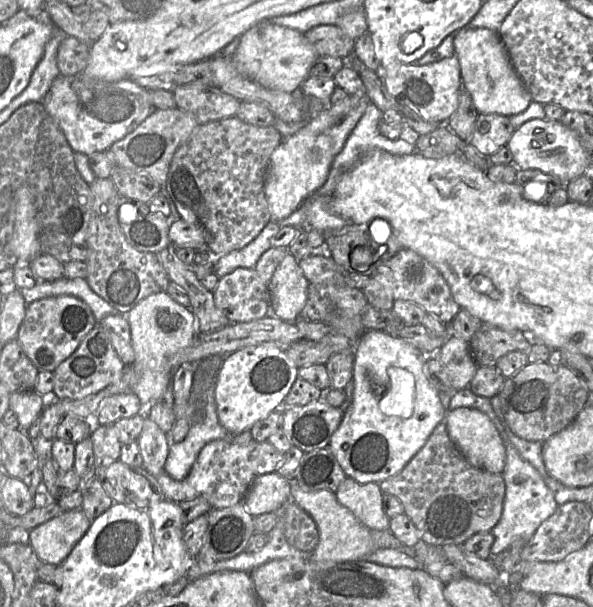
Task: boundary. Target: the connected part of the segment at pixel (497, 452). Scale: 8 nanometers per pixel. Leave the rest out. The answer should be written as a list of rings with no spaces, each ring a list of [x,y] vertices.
[[[461,407],[447,411],[444,422],[450,439],[472,466],[490,473],[502,474],[506,462],[506,449],[497,429],[485,413]]]

